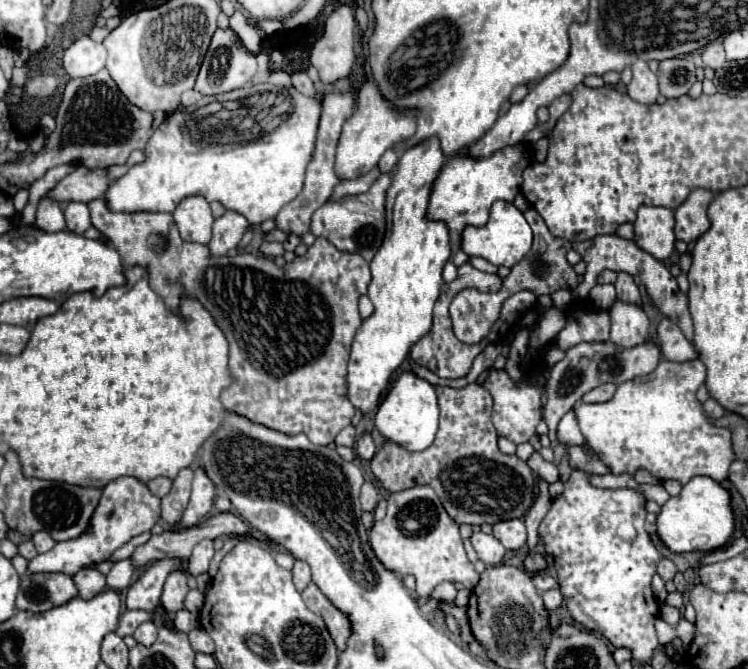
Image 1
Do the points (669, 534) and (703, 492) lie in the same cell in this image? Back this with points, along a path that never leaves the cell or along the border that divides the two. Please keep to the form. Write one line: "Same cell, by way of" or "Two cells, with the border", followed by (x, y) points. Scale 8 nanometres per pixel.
Same cell, by way of (707, 495)

